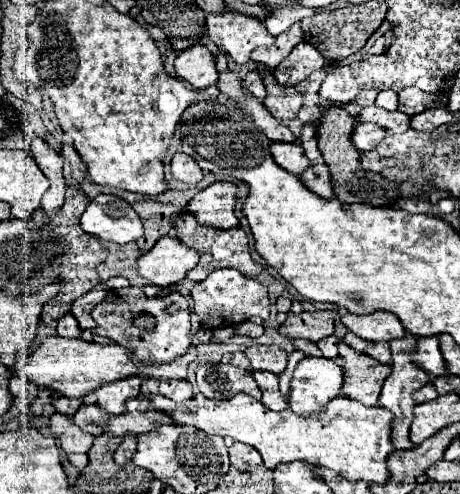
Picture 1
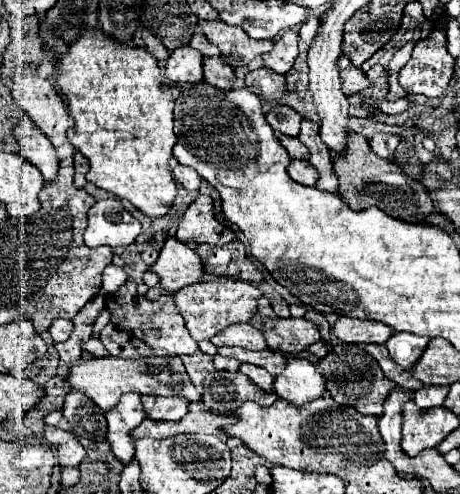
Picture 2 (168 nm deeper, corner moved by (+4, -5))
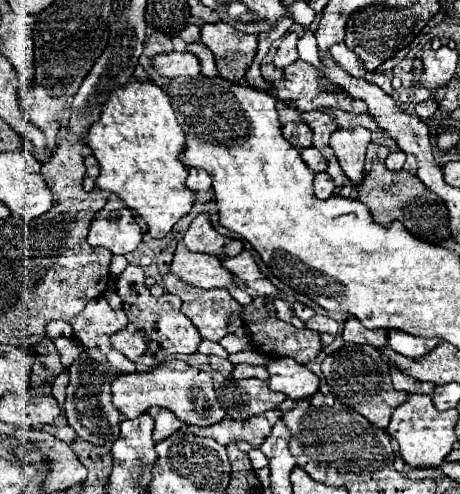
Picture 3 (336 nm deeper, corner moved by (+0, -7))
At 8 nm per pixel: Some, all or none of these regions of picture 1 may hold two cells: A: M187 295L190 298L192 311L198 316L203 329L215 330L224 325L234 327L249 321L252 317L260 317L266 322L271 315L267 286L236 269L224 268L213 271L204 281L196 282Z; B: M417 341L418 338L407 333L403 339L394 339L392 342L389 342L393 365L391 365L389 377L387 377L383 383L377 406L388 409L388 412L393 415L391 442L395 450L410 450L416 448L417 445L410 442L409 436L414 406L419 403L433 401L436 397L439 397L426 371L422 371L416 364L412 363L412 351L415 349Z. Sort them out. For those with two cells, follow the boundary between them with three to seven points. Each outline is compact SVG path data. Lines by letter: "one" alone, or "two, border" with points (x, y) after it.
A: one
B: two, border (431, 381), (418, 388), (411, 395), (417, 403)

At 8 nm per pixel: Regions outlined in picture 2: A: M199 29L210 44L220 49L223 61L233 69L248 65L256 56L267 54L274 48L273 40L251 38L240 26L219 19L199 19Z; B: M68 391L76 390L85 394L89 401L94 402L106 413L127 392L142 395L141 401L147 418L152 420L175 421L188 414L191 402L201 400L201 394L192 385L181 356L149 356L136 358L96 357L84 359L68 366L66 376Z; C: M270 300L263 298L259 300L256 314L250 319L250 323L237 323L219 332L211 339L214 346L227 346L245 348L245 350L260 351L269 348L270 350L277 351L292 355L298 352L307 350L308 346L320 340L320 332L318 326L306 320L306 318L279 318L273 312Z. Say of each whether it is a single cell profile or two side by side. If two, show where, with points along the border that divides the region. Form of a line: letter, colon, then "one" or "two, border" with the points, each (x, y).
A: one
B: two, border (142, 396), (144, 394), (182, 395), (190, 402)
C: two, border (249, 323), (253, 324), (261, 332), (268, 347)

